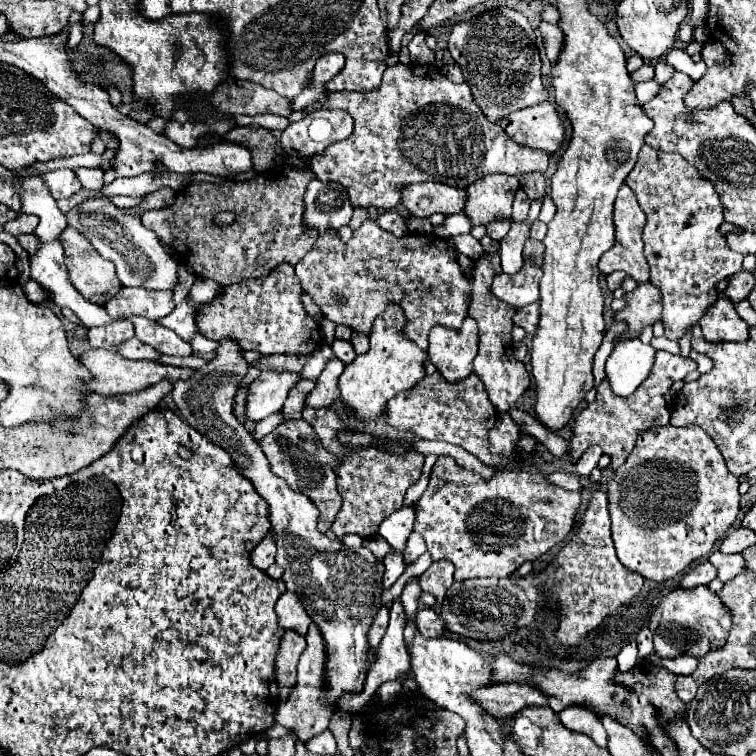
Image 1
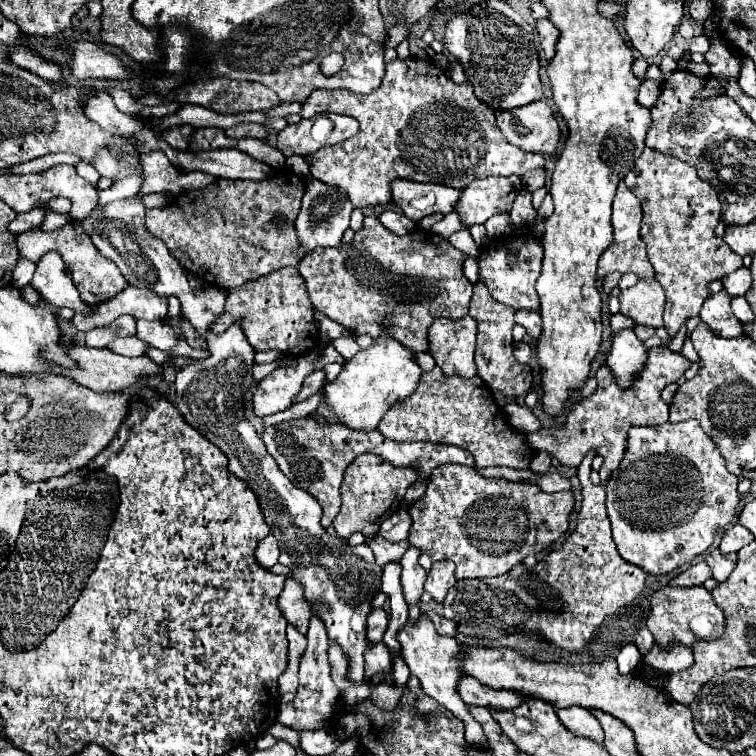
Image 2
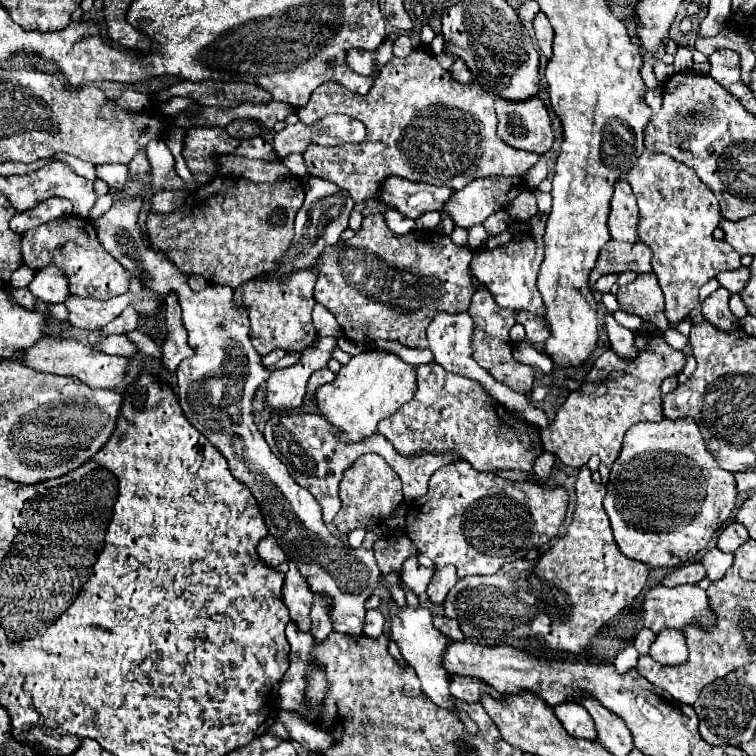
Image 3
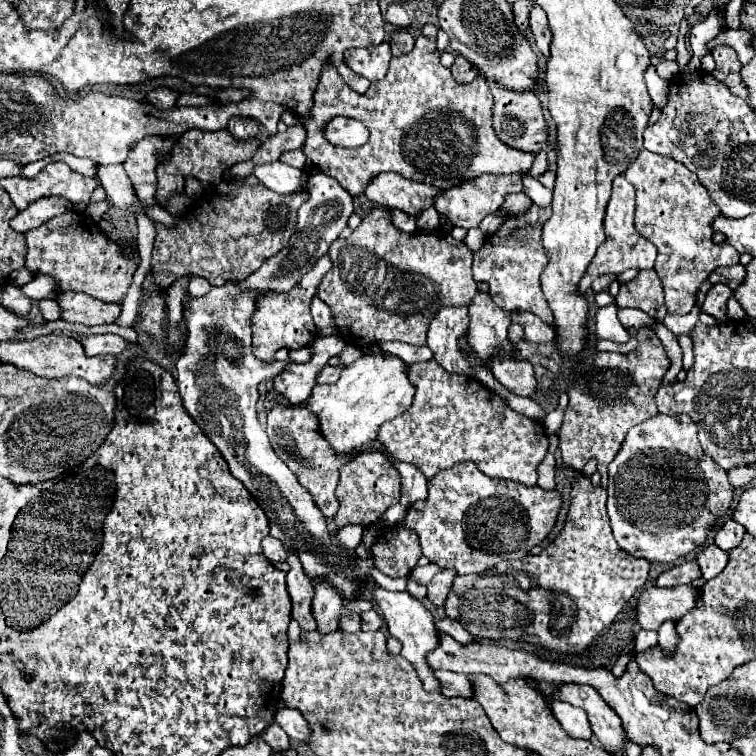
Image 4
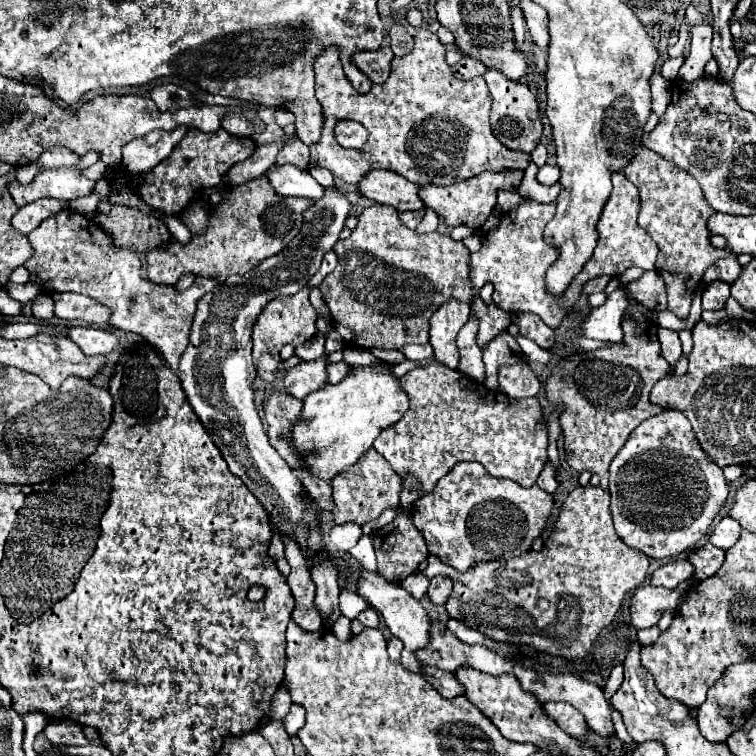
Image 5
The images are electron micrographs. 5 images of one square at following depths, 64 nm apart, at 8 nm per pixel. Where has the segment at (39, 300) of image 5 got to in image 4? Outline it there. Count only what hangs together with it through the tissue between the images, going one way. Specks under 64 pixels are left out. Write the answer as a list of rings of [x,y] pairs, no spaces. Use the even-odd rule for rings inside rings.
[[[40,300],[38,310],[44,316],[44,320],[58,320],[60,318],[60,306],[54,300]]]

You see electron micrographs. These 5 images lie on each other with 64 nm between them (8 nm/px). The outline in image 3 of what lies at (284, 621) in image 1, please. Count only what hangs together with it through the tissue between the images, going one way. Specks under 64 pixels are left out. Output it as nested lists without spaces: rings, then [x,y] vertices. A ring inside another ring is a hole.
[[[288,560],[288,574],[286,574],[286,582],[284,582],[284,602],[290,610],[290,618],[292,622],[296,622],[296,626],[302,632],[308,632],[312,626],[310,620],[310,606],[312,606],[312,590],[308,588],[308,582],[300,576],[296,564],[292,560]]]

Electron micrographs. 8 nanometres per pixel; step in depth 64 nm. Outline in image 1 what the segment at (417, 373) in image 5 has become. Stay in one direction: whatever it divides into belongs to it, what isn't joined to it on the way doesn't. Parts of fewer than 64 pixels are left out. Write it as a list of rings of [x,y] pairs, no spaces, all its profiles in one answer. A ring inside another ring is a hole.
[[[440,372],[424,376],[412,392],[404,392],[388,402],[386,408],[388,426],[396,432],[410,432],[426,440],[444,440],[456,444],[474,454],[486,466],[506,466],[510,458],[506,454],[492,454],[488,434],[496,426],[500,414],[492,406],[482,380],[472,374],[466,380],[448,382]]]

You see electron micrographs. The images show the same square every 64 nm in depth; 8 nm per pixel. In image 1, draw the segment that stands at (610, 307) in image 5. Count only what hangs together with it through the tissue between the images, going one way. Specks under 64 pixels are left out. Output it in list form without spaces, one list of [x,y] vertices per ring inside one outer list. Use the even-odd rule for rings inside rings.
[[[636,338],[620,340],[606,362],[606,378],[612,392],[616,396],[630,396],[648,376],[654,354],[656,350],[650,344],[642,344]]]

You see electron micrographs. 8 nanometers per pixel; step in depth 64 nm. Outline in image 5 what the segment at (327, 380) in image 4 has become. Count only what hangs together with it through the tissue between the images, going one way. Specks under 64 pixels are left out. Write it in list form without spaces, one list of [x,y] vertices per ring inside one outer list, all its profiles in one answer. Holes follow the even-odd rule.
[[[342,360],[342,362],[338,362],[338,364],[328,364],[326,370],[328,370],[328,380],[330,380],[330,384],[338,384],[346,374],[352,372],[352,366]]]

